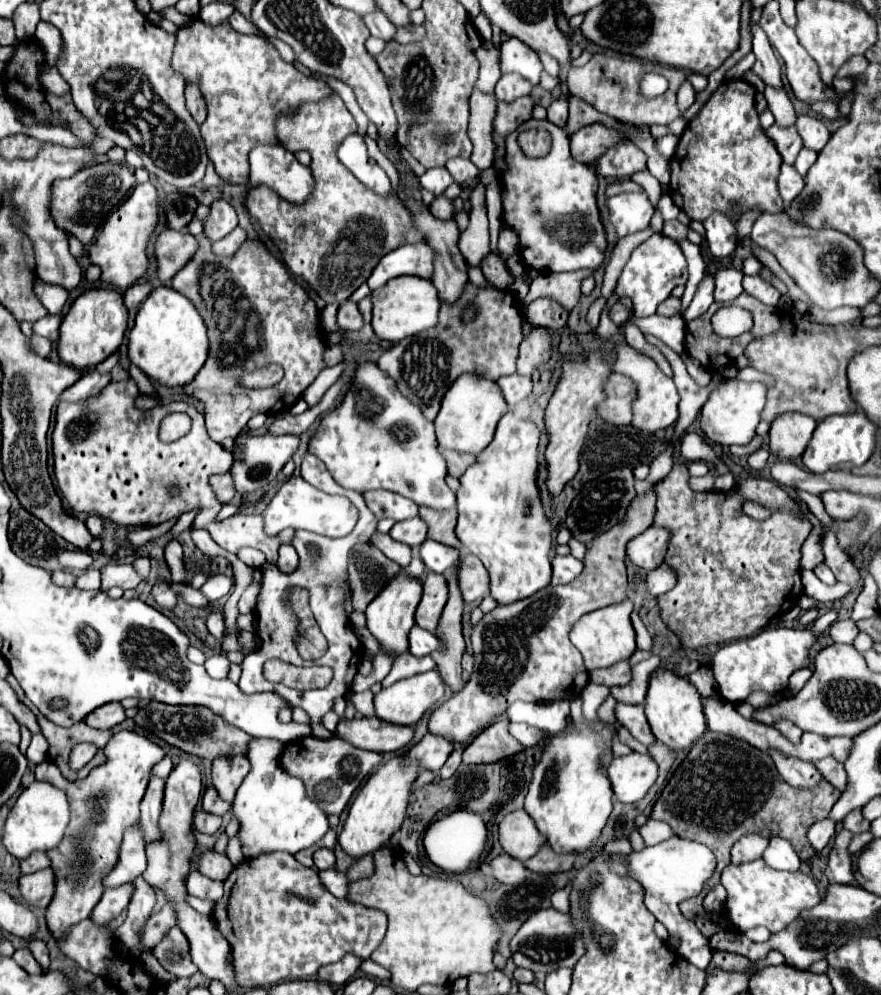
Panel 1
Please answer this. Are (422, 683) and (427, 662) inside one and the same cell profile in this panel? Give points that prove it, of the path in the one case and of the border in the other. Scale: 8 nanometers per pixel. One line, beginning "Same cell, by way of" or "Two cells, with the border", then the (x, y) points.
Two cells, with the border (383, 688), (388, 688), (389, 686), (392, 686), (395, 682), (398, 682), (403, 678), (416, 676), (417, 674), (430, 672), (431, 670), (436, 669)

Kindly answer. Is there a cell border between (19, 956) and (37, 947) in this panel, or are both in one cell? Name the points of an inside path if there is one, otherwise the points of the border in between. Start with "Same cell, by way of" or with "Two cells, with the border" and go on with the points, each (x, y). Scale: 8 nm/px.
Two cells, with the border (26, 945), (29, 947), (29, 950), (31, 950), (31, 952), (33, 953), (35, 960), (39, 962), (44, 971)

